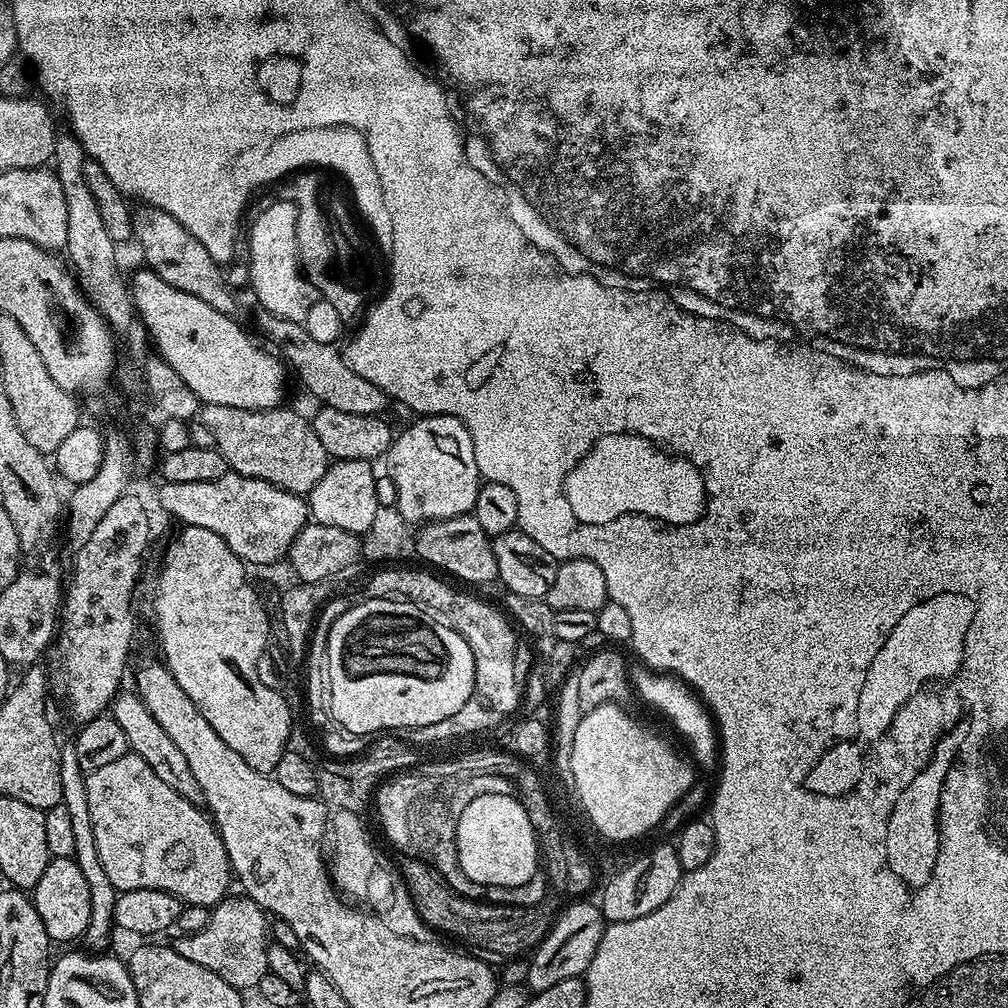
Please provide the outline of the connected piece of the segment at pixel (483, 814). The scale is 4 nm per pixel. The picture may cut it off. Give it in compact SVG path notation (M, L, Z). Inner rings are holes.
M482 794L482 798L474 798L466 810L458 818L456 827L456 857L464 876L474 882L499 888L518 887L528 884L537 875L538 865L542 860L541 845L536 845L538 829L532 825L528 812L515 795Z

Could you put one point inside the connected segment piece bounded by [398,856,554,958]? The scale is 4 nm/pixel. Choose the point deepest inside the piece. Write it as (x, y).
(510, 931)

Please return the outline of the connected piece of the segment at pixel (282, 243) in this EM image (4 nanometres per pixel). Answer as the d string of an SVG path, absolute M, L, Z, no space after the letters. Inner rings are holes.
M283 198L266 207L254 220L250 230L250 282L261 309L272 315L303 323L319 301L320 295L300 268L297 256L296 216L297 206L291 199Z

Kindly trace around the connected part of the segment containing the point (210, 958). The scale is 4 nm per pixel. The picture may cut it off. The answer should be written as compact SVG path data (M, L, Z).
M229 894L209 911L206 926L189 936L175 937L174 947L182 958L206 966L218 978L230 982L230 986L247 990L255 989L263 976L269 975L268 946L270 943L270 920L263 908L258 907L249 896Z

